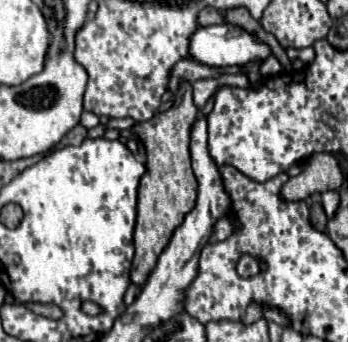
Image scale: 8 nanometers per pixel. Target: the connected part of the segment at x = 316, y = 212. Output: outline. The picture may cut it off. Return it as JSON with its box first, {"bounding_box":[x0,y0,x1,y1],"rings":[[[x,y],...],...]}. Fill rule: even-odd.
{"bounding_box":[311,202,327,232],"rings":[[[319,202],[311,206],[311,224],[321,232],[327,228],[327,216],[325,216],[325,210]]]}

